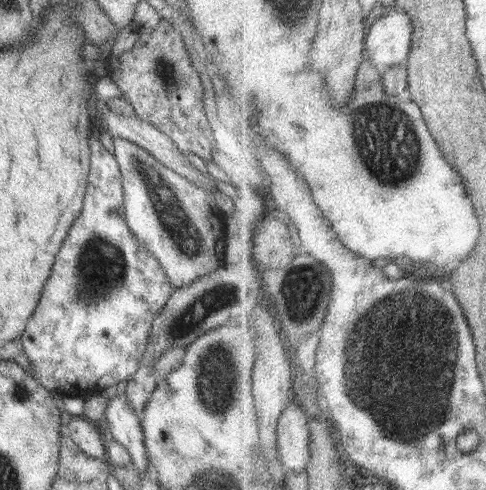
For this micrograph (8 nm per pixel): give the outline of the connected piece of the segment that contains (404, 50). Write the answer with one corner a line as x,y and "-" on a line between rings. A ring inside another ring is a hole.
393,6
369,29
366,55
374,66
384,70
408,64
415,38
415,22
408,11

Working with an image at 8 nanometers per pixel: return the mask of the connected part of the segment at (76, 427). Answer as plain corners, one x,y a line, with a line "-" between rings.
73,416
68,424
70,439
87,456
108,462
105,444
102,442
94,424
84,416

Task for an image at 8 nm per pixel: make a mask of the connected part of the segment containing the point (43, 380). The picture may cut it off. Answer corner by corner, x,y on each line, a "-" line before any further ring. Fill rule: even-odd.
93,134
88,137
91,169
78,219
64,239
41,299
21,334
22,349
31,362
31,375
54,394
96,393
130,380
139,369
150,329
174,292
161,264
133,235
125,220
123,178
119,164

